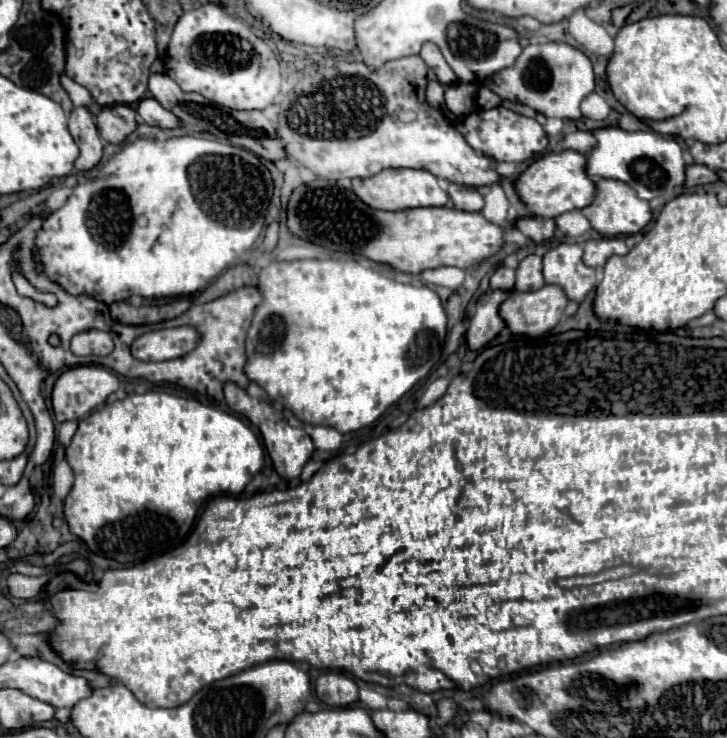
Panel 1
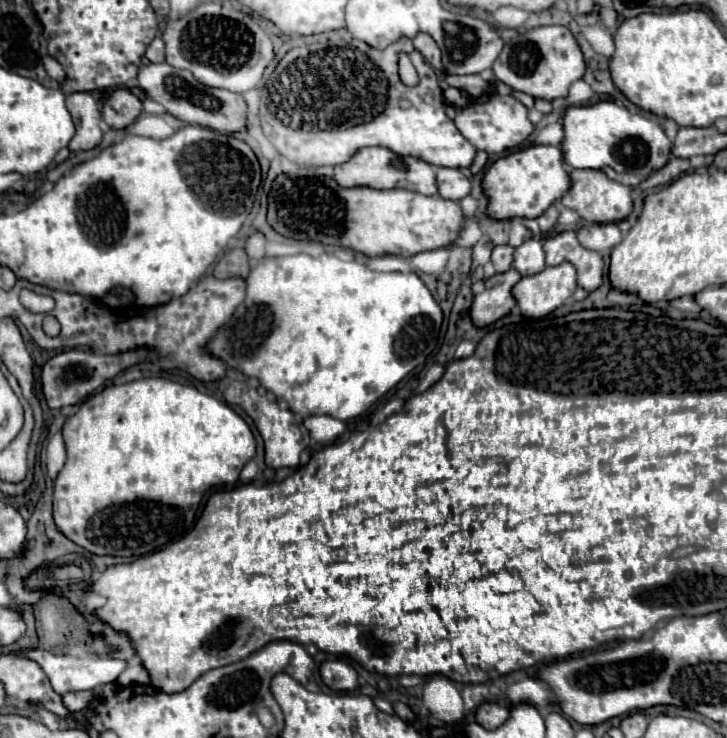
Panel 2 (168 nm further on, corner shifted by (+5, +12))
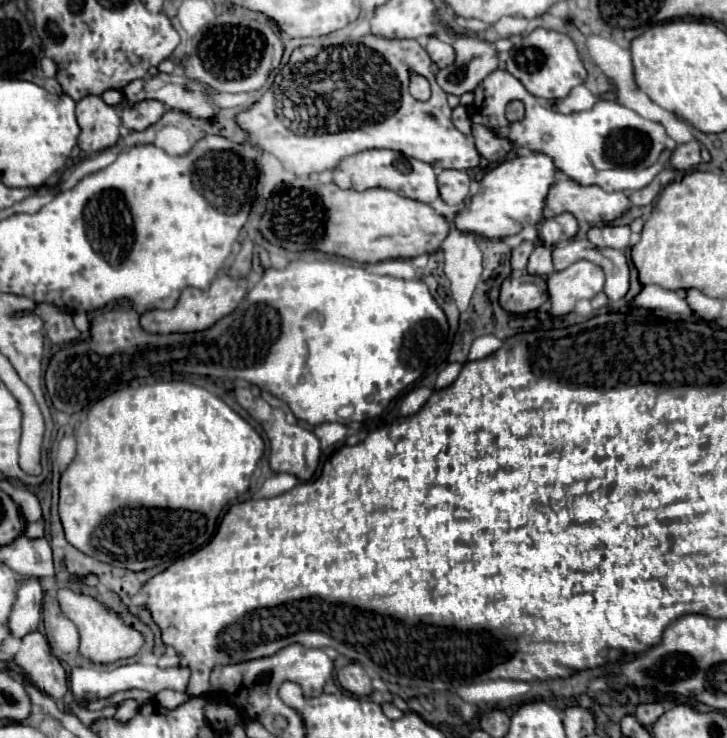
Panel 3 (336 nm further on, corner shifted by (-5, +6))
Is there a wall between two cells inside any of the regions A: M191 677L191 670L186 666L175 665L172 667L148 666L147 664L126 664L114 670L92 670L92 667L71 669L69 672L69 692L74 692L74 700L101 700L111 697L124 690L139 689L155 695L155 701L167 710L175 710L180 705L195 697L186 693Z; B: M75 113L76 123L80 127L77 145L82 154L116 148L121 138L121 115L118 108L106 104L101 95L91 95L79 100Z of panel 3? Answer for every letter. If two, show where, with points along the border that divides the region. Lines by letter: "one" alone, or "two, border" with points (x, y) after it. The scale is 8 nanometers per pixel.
A: two, border (185, 693), (166, 688), (154, 694)
B: one

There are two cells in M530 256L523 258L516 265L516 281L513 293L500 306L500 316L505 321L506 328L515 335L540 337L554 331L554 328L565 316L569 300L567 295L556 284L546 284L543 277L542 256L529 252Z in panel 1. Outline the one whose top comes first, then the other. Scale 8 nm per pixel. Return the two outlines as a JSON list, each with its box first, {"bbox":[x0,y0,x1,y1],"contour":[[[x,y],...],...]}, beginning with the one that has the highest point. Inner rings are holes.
[{"bbox":[513,252,546,292],"contour":[[[529,252],[530,256],[523,258],[516,265],[516,281],[513,291],[529,292],[540,290],[545,286],[546,282],[543,277],[542,256]]]},{"bbox":[500,284,569,337],"contour":[[[545,284],[540,290],[529,292],[513,291],[511,297],[500,306],[500,316],[505,321],[506,328],[515,335],[540,337],[554,331],[554,328],[565,316],[569,300],[567,295],[556,284]]]}]

